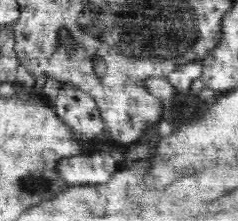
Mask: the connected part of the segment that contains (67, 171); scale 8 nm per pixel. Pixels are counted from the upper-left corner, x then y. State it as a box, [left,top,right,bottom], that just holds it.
[59,153,117,186]

